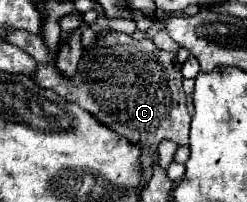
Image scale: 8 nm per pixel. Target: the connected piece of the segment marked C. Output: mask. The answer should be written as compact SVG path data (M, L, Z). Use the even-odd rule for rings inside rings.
M111 32L103 38L97 38L93 48L83 56L77 76L65 78L53 64L39 64L35 72L35 82L43 88L49 88L63 96L69 102L75 102L77 106L89 110L99 122L107 124L117 134L125 136L133 144L141 148L141 162L143 172L147 178L151 178L151 152L159 146L161 140L173 140L175 144L187 144L187 94L183 92L183 76L173 66L175 52L163 52L159 50L151 40L135 40L121 32Z

